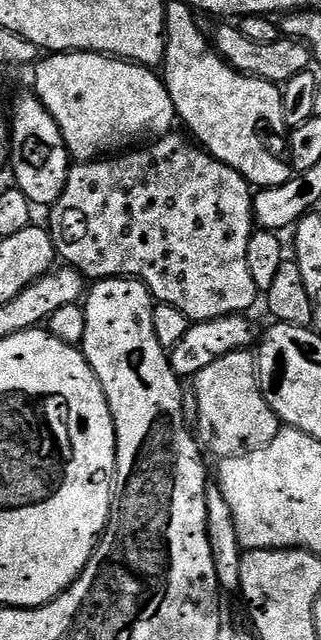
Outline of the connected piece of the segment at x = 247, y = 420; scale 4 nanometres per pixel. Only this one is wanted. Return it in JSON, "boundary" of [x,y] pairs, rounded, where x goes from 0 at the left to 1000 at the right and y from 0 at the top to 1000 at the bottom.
{"boundary":[[[745,545],[673,558],[654,573],[629,573],[629,580],[604,591],[617,620],[617,658],[604,670],[620,694],[645,706],[651,702],[673,717],[829,698],[829,692],[872,677],[879,659],[841,630],[829,630],[810,609],[798,561],[794,550]]]}

